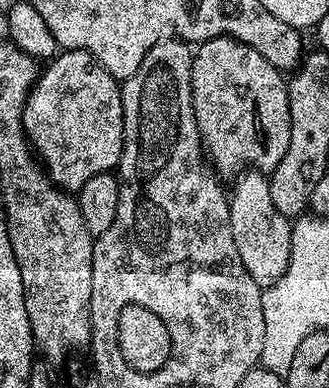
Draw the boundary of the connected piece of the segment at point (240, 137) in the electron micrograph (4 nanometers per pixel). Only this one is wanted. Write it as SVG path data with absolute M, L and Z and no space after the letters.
M226 37L200 43L193 50L191 100L204 153L212 169L222 179L236 179L248 169L272 172L279 160L283 160L283 152L287 152L287 144L291 144L291 108L287 78L282 71L263 60L263 56L255 52L255 48Z

